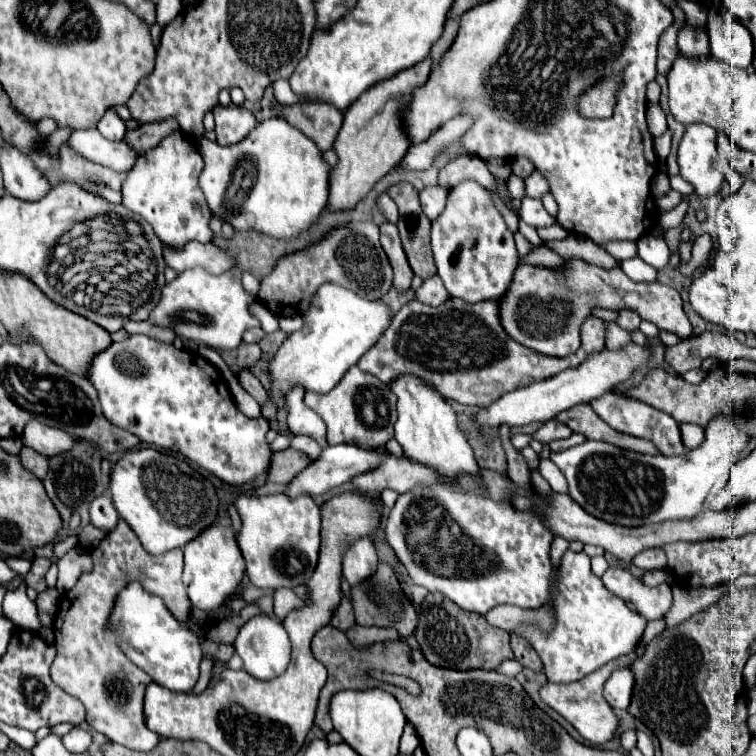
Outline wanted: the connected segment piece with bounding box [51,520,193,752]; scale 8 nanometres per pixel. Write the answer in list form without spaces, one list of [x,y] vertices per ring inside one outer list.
[[[119,520],[119,524],[95,548],[89,550],[89,556],[93,560],[93,570],[83,572],[77,584],[63,594],[53,622],[57,656],[51,664],[51,680],[85,706],[85,720],[93,730],[131,750],[149,752],[161,740],[145,726],[143,716],[145,688],[153,680],[123,652],[115,652],[115,644],[109,642],[107,626],[119,592],[131,582],[139,582],[145,592],[159,596],[167,610],[189,628],[193,606],[181,580],[183,550],[175,548],[161,556],[153,556],[145,552],[127,522]]]

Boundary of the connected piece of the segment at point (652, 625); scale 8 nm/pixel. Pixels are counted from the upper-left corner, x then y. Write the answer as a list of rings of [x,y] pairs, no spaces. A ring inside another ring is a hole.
[[[663,619],[653,620],[647,623],[642,640],[639,644],[640,647],[638,647],[637,658],[641,658],[643,656],[648,643],[657,635],[657,632],[663,632],[664,629],[665,629],[665,622]]]

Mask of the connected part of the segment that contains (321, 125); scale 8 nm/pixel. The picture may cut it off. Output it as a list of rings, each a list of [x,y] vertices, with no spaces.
[[[277,102],[273,104],[273,110],[279,118],[287,120],[291,126],[309,136],[321,150],[331,148],[333,136],[337,136],[343,120],[343,114],[325,102],[297,102],[291,106]]]

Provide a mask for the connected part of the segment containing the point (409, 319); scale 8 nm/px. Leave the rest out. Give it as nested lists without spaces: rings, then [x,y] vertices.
[[[449,298],[437,308],[411,300],[393,316],[381,340],[357,362],[357,366],[385,384],[405,372],[413,372],[431,382],[447,400],[485,408],[511,390],[547,380],[567,368],[577,368],[591,354],[605,350],[605,330],[605,320],[591,316],[581,326],[579,350],[565,358],[553,358],[525,350],[503,332],[497,316],[497,300],[469,304]]]

